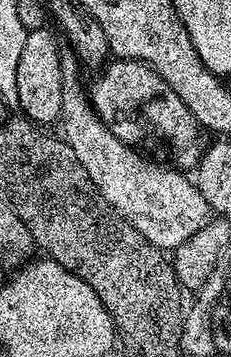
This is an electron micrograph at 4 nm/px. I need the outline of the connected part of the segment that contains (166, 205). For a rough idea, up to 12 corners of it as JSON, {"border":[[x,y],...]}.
{"border":[[60,55],[68,138],[95,188],[163,252],[210,219],[195,181],[118,140]]}

